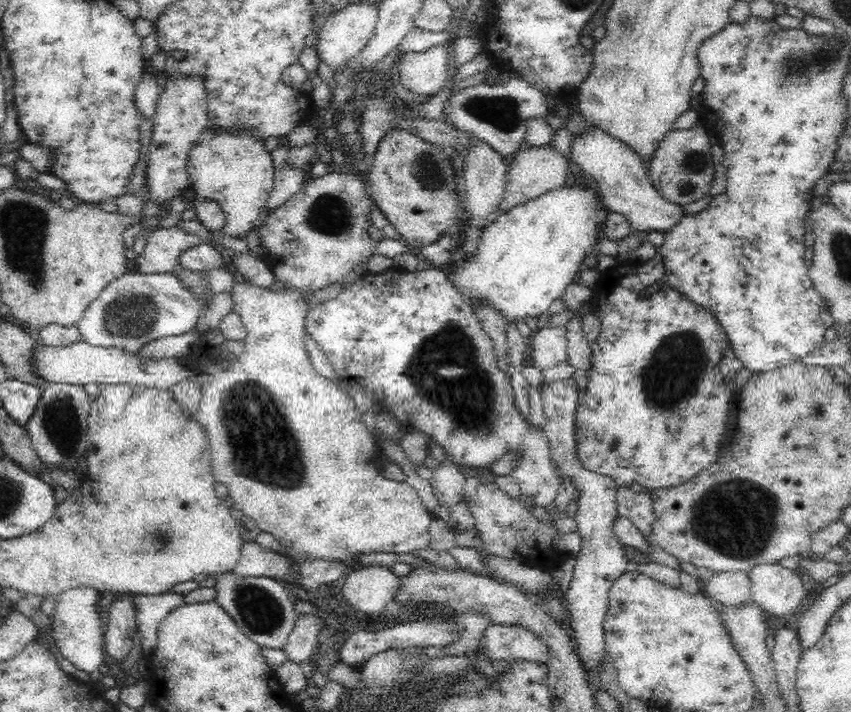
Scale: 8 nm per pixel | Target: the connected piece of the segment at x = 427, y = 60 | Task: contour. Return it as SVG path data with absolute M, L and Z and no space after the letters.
M442 42L424 52L404 52L396 61L399 82L408 90L430 96L446 86L449 77L448 47Z

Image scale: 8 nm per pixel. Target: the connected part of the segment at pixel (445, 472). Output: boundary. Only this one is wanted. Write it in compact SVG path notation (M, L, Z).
M450 459L438 464L434 469L429 482L433 488L434 495L440 506L446 507L451 512L451 508L465 502L465 477L461 468L456 466Z

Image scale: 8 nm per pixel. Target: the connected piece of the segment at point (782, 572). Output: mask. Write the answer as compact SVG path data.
M778 563L755 566L749 573L752 600L764 613L781 621L796 614L805 591L799 570L788 570Z

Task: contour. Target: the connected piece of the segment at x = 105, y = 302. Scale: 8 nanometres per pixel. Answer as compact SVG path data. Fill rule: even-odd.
M124 274L106 286L100 296L93 300L77 324L81 339L95 348L116 348L127 354L138 354L146 344L156 342L159 338L178 336L192 331L198 316L202 315L204 307L192 293L186 289L173 274Z

